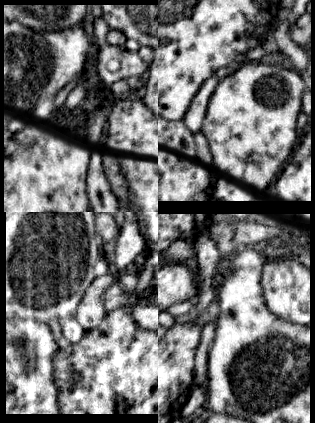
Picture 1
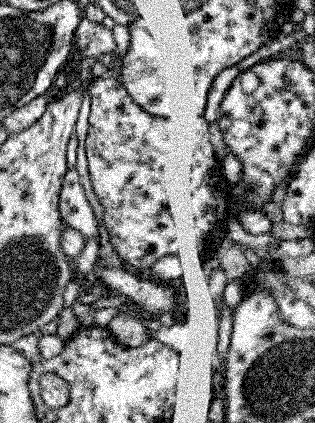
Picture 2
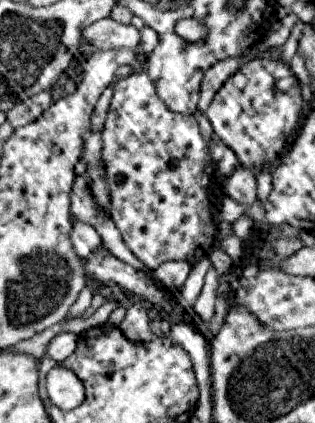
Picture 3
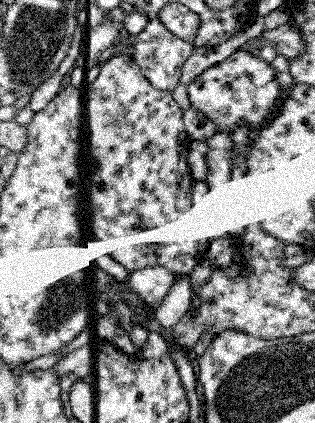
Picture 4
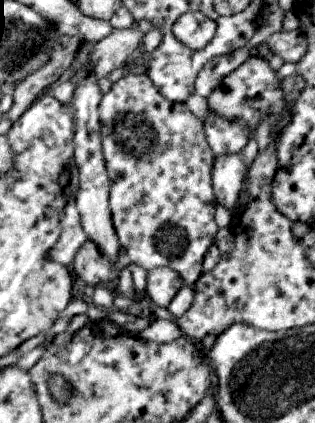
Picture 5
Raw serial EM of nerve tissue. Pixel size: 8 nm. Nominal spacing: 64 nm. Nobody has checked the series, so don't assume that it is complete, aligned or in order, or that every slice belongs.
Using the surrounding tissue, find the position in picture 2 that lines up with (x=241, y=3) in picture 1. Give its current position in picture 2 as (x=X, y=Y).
(x=259, y=0)

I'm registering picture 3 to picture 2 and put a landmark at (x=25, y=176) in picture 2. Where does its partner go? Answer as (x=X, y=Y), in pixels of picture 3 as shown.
(x=35, y=175)

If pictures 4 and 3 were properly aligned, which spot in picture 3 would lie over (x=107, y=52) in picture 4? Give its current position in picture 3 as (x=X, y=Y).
(x=122, y=69)

